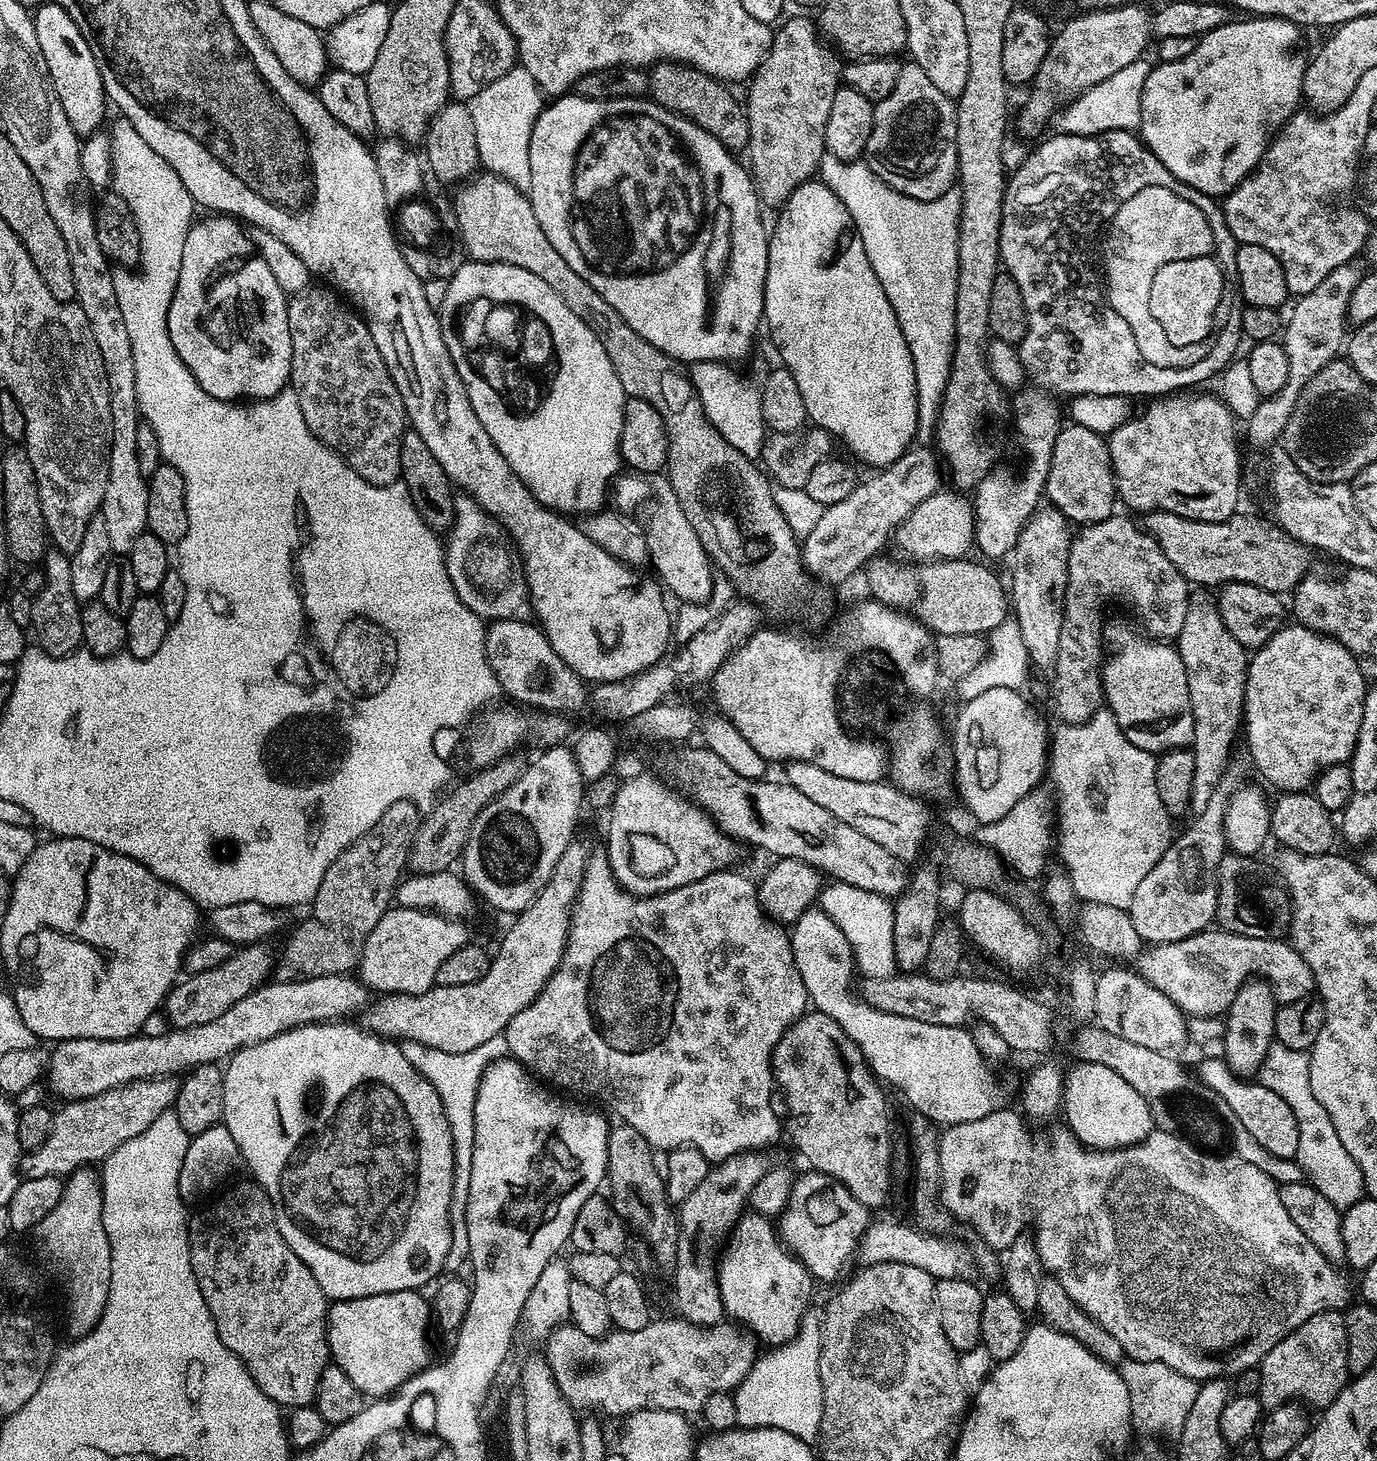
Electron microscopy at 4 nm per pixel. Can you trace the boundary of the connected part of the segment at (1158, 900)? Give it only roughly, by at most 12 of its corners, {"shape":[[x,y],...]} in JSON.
{"shape":[[1223,787],[1169,843],[1126,909],[1141,941],[1216,920]]}

